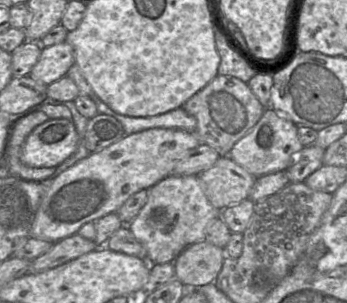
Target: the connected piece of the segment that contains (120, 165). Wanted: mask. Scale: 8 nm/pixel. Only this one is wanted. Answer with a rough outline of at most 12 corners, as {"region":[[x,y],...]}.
{"region":[[150,128],[46,183],[30,237],[55,243],[173,175],[196,131]]}

